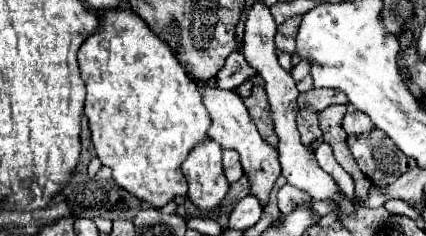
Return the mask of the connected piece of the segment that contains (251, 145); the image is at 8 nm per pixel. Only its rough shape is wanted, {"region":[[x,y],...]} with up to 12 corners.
{"region":[[206,88],[208,136],[240,154],[250,194],[264,208],[280,176],[234,90]]}

